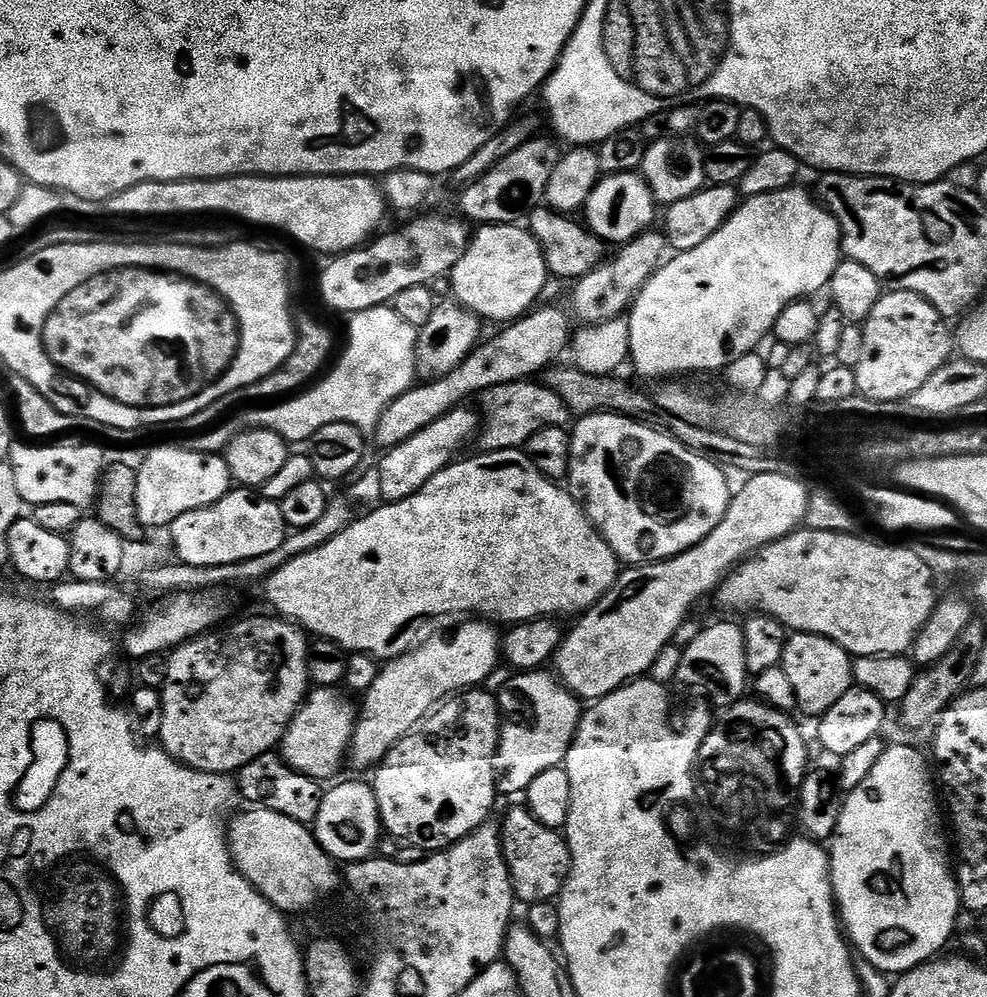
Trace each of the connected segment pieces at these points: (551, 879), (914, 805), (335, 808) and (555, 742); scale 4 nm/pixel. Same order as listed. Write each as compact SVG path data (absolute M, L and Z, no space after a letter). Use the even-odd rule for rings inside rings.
M520 806L509 810L500 828L500 840L504 844L515 899L524 900L525 905L555 901L572 869L567 839L557 829L542 826L527 807Z
M904 744L885 747L882 758L878 758L874 770L866 774L862 786L843 797L828 858L828 867L832 869L832 894L849 945L880 972L903 974L939 957L962 913L950 840L945 825L944 828L940 825L940 812L942 816L929 757Z
M350 780L346 784L333 783L332 789L325 791L320 797L318 818L314 825L316 841L326 854L337 862L345 865L367 860L380 844L382 825L380 811L376 801L376 791L371 783L363 784L360 780ZM344 860L344 861L343 861Z
M537 670L513 675L498 693L500 745L494 774L501 797L527 793L530 782L545 770L561 767L580 725L582 704L551 671Z

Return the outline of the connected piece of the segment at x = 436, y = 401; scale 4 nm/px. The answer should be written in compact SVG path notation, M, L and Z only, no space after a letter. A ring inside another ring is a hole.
M556 306L540 307L501 327L497 336L489 340L487 337L477 344L476 349L458 367L450 370L450 374L417 383L406 394L392 400L376 423L374 439L381 444L381 449L397 448L402 442L414 438L414 434L438 422L447 412L461 407L471 396L479 397L494 386L516 384L535 377L535 372L543 373L555 361L552 359L563 348L565 351L569 347L570 336L564 333L568 328L568 316L562 309L552 308Z

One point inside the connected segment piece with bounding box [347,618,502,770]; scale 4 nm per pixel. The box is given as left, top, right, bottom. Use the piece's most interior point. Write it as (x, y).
(405, 691)

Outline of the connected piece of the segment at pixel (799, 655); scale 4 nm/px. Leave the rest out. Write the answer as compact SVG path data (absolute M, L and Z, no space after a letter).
M797 632L789 635L784 641L784 653L780 659L780 668L790 680L794 688L796 708L804 711L806 715L819 718L842 698L854 686L852 679L853 657L847 650L838 646L825 636L815 636L809 632Z

